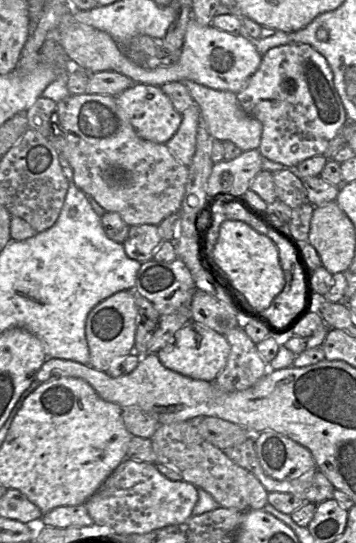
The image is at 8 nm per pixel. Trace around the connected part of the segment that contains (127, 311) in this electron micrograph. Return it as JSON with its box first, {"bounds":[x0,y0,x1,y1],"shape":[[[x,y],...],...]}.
{"bounds":[85,290,138,372],"shape":[[[134,290],[119,291],[98,303],[89,312],[85,334],[90,352],[90,366],[106,372],[111,364],[133,352],[138,325],[138,308]]]}

